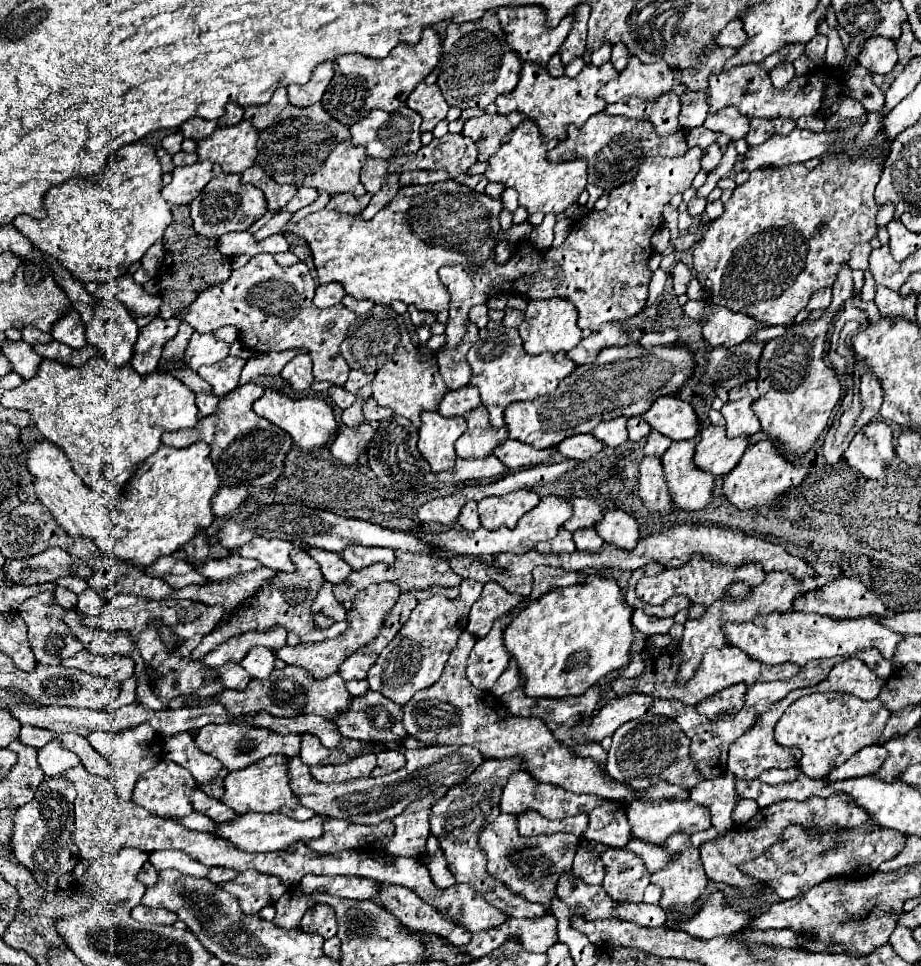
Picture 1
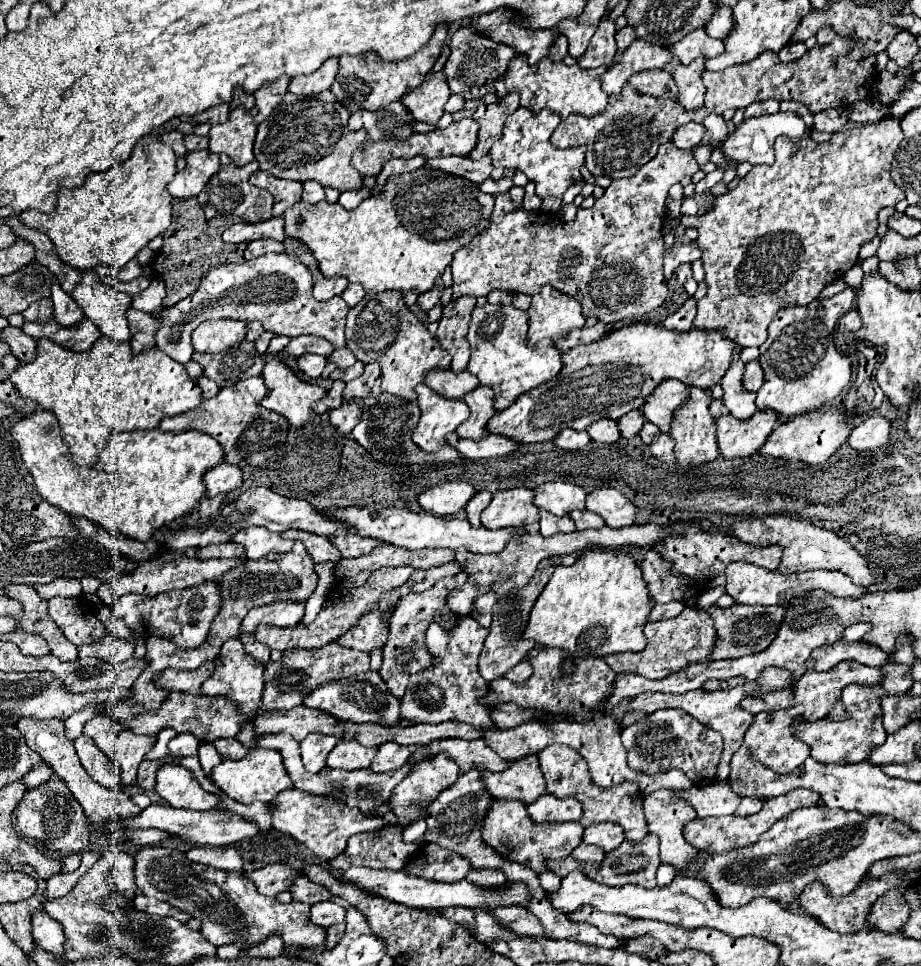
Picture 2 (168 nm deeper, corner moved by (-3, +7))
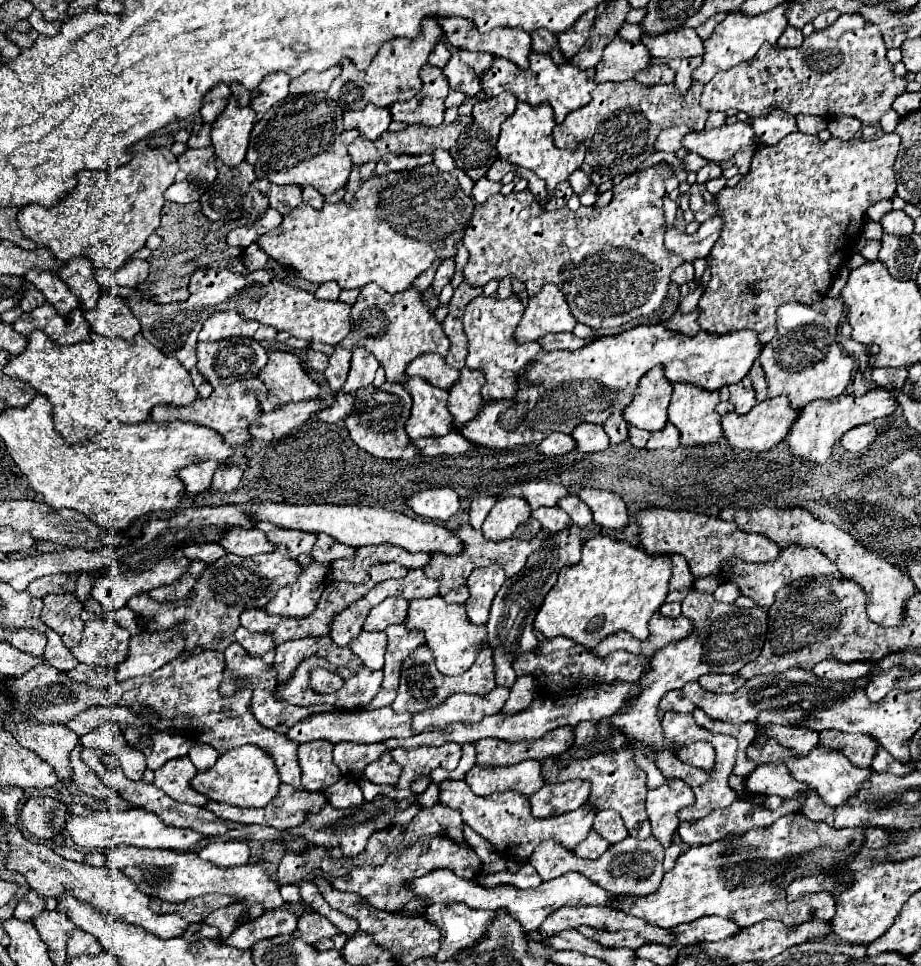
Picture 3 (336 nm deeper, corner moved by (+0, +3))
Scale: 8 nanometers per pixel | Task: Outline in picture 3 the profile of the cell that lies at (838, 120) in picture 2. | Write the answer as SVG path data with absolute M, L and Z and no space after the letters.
M837 116L833 120L829 120L829 132L835 136L835 138L841 138L841 140L849 140L849 138L855 138L857 132L861 130L861 120L857 118L851 118L851 116Z

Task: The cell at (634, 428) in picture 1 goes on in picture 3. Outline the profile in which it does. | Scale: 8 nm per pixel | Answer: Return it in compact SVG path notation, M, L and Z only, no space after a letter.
M613 412L607 418L607 422L603 424L603 428L605 428L611 444L621 444L627 440L627 422L623 420L621 412Z

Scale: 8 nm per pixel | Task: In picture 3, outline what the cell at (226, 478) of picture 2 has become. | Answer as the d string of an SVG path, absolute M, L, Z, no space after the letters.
M207 460L201 464L191 464L191 466L181 468L181 474L177 474L177 476L181 478L181 482L185 484L185 490L189 494L199 494L211 486L211 478L213 478L217 466L219 466L219 462Z

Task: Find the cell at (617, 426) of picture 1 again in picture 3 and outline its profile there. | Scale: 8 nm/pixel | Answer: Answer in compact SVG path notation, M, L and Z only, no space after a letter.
M579 424L571 436L579 452L599 452L609 446L609 436L601 424Z

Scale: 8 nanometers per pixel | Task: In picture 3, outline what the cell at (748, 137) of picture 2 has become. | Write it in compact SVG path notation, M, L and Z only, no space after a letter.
M737 122L733 126L725 124L699 134L691 132L683 138L683 146L689 152L699 154L711 162L727 162L739 148L749 144L753 144L753 128L747 122Z

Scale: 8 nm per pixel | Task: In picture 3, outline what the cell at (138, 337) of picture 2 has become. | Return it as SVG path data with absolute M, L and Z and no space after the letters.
M103 294L103 298L99 298L97 306L93 310L85 312L85 320L89 322L93 332L121 336L127 342L131 342L135 338L135 334L141 330L139 322L127 308L125 298L117 298L111 294Z

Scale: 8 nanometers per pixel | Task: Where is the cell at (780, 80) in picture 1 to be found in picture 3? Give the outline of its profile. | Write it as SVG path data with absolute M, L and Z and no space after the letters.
M787 26L787 30L777 40L781 48L797 48L801 42L803 42L803 34L799 28L793 28L793 26Z

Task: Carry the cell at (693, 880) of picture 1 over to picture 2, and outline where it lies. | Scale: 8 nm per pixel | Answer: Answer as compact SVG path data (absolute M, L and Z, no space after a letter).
M658 790L658 792L652 792L652 794L644 796L644 816L648 820L648 832L658 836L658 840L660 840L660 858L662 858L662 864L670 864L678 872L686 870L698 858L698 854L700 854L700 850L692 848L692 844L688 844L684 834L682 834L684 824L688 820L696 818L694 808L690 808L690 804L686 804L684 800L672 798L672 790Z

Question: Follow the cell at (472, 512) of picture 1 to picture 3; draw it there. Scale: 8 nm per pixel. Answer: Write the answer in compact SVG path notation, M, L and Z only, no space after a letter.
M485 496L485 498L475 498L473 502L471 502L471 526L475 528L475 530L481 530L481 526L483 526L483 522L485 522L485 518L487 518L487 514L491 512L491 508L493 508L493 504L497 502L497 498L493 498L493 496Z

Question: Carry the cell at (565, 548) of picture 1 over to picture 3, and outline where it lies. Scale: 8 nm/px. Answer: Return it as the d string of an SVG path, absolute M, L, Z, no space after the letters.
M553 506L553 508L537 508L531 514L549 532L559 532L559 530L563 530L563 528L569 526L569 516L559 506Z

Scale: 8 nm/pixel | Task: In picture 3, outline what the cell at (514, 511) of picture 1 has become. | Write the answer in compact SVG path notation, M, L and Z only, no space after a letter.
M501 498L483 524L483 536L493 542L519 538L531 540L541 532L541 524L533 520L531 508L523 498Z

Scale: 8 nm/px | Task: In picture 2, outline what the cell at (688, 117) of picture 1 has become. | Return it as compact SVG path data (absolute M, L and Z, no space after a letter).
M700 56L692 60L688 66L678 66L672 72L672 78L678 86L678 102L686 110L698 110L704 106L704 84L702 84L702 72L704 72L706 58Z

